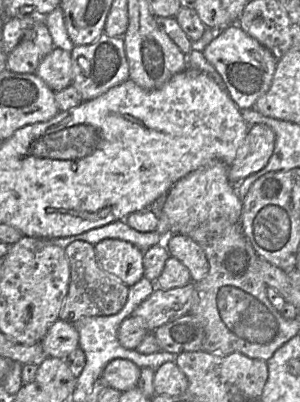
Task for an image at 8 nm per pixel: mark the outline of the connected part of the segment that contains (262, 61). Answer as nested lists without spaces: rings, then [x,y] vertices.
[[[231,24],[222,30],[202,53],[221,75],[225,89],[240,110],[254,107],[257,99],[269,90],[278,63],[269,49],[237,24]]]

